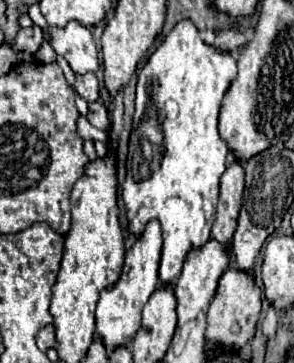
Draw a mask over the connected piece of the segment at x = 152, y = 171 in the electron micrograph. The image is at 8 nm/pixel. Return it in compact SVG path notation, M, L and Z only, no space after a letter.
M179 20L139 72L133 130L129 138L127 178L123 184L123 202L127 208L129 230L135 236L141 234L141 226L145 226L149 218L157 218L161 222L163 252L159 278L165 286L175 284L177 276L181 274L185 254L191 248L205 244L211 236L219 196L219 178L225 172L229 156L227 142L219 136L217 130L217 118L221 98L225 96L225 90L229 88L233 74L237 74L235 56L229 50L225 52L205 44L191 20Z

